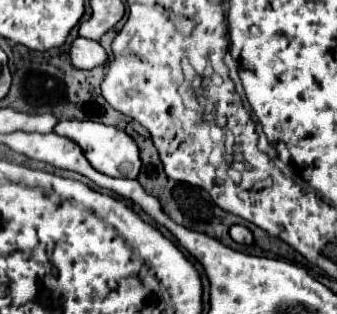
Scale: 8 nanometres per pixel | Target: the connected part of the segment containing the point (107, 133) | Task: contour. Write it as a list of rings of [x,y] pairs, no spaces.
[[[64,120],[64,122],[58,122],[54,132],[60,136],[66,136],[66,138],[72,138],[82,148],[88,162],[92,166],[96,166],[96,170],[100,170],[108,176],[114,176],[114,178],[132,178],[132,180],[138,178],[140,168],[142,168],[140,148],[124,130],[118,130],[114,126],[106,126],[100,122],[90,122],[90,120],[86,120],[86,122]]]

